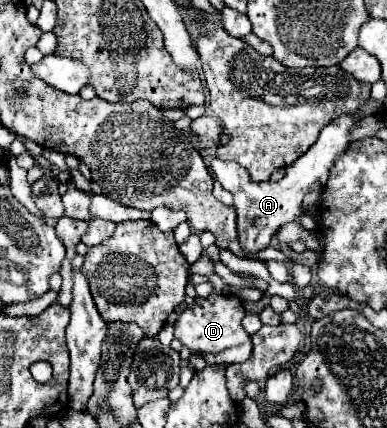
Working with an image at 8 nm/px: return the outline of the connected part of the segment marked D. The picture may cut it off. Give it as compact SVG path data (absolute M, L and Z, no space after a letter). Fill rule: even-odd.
M211 292L207 298L195 296L193 306L189 306L173 326L175 338L181 340L191 354L201 354L208 365L243 363L251 356L251 338L241 326L243 316L243 302L233 294Z

